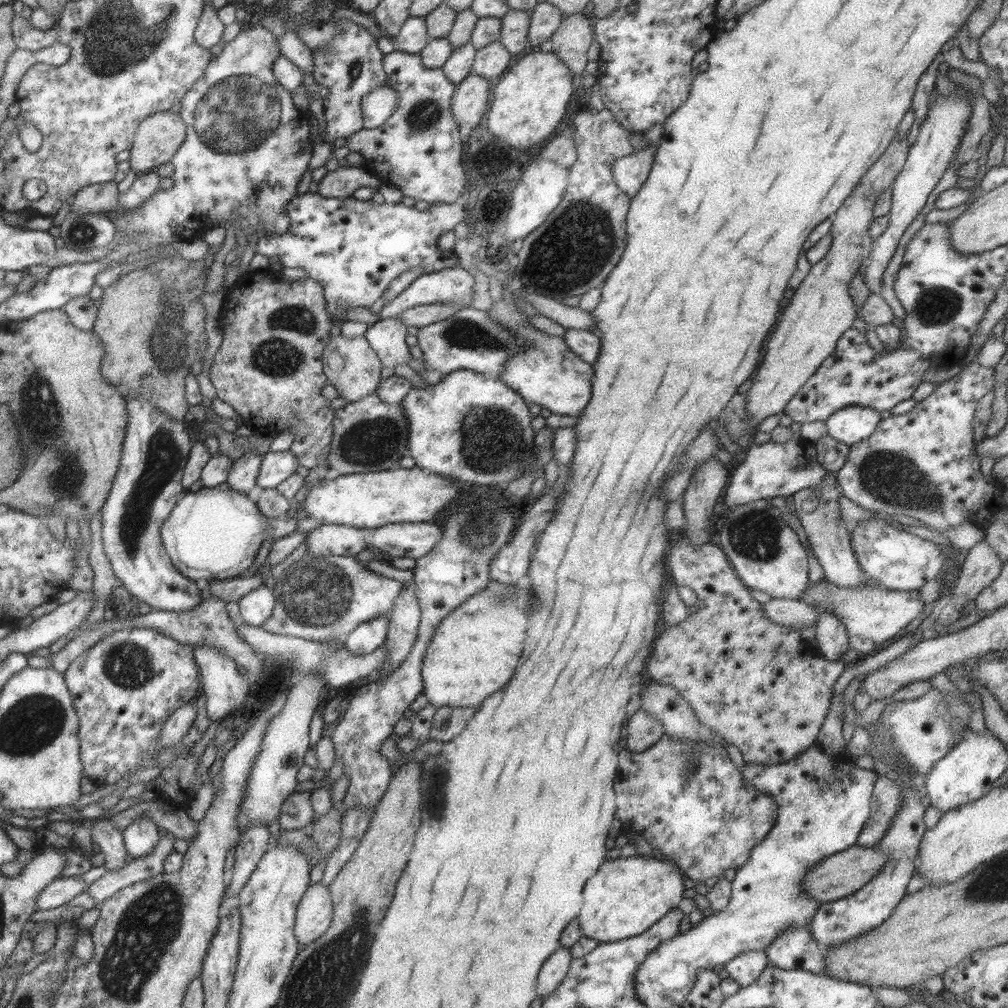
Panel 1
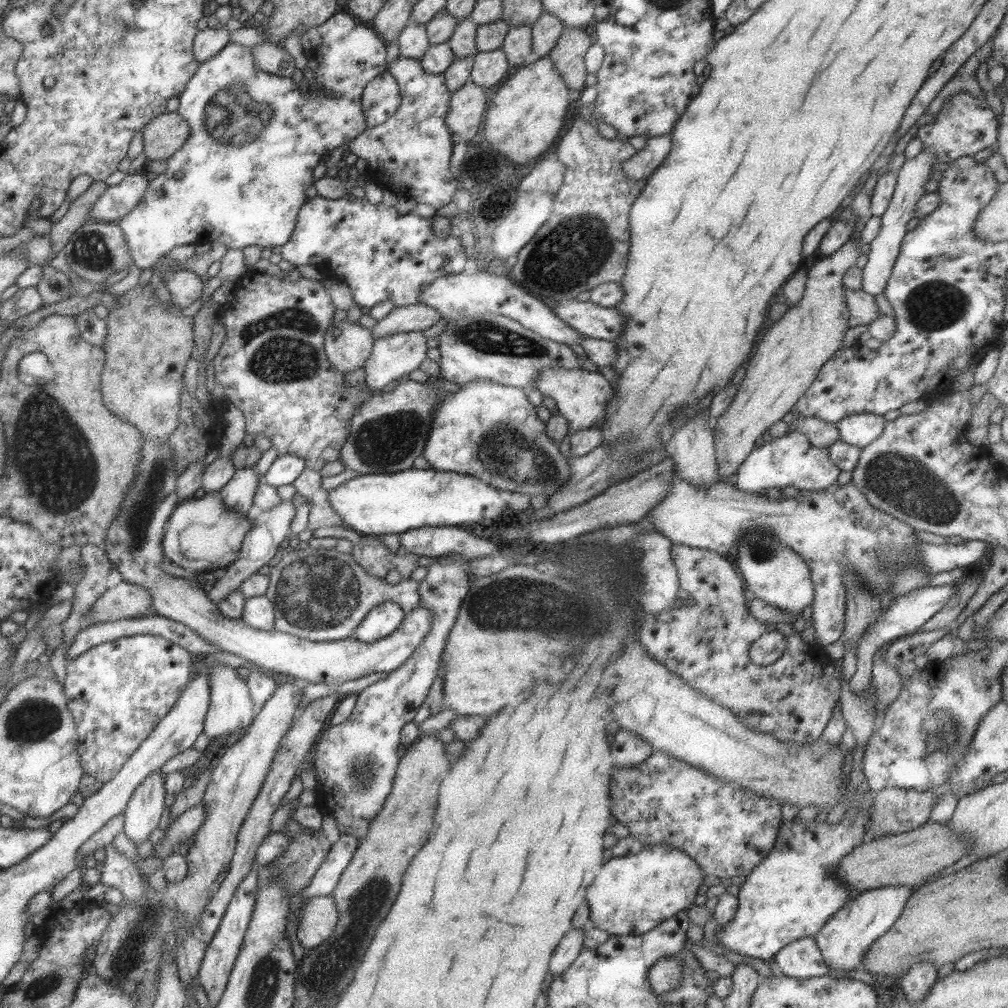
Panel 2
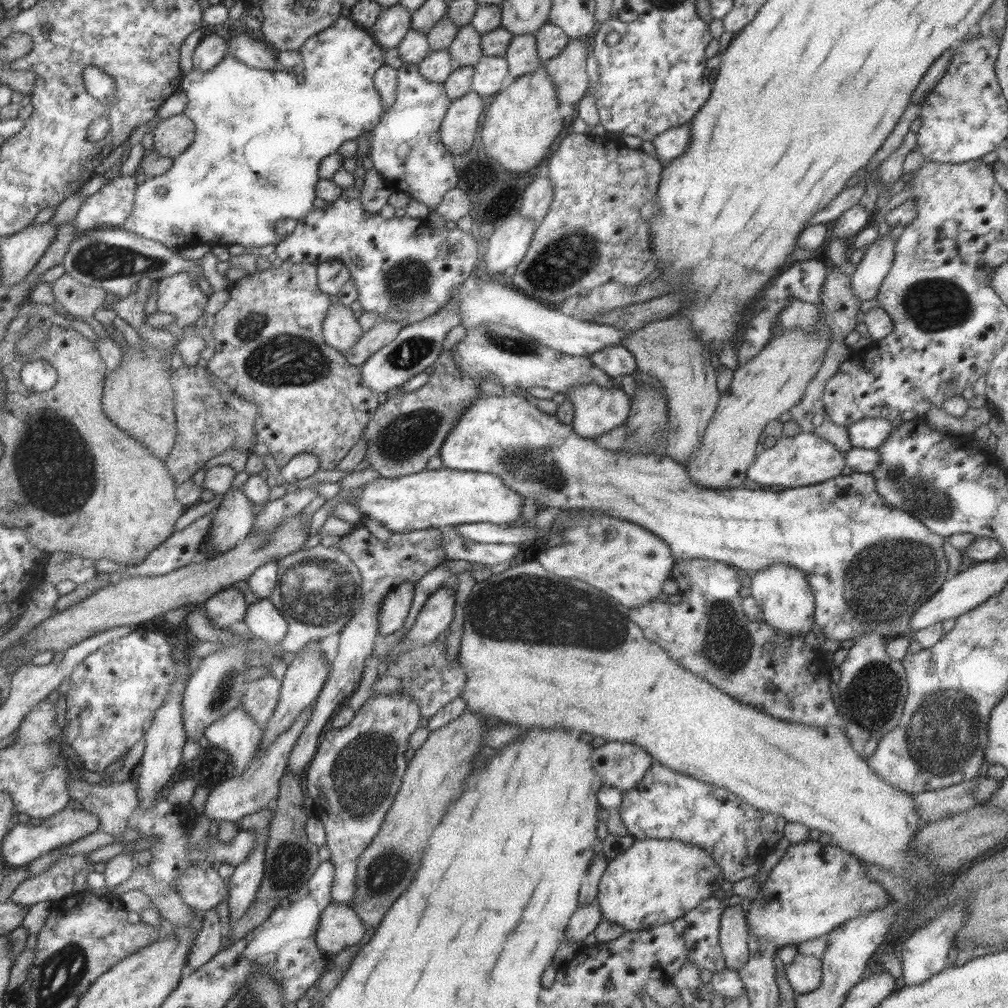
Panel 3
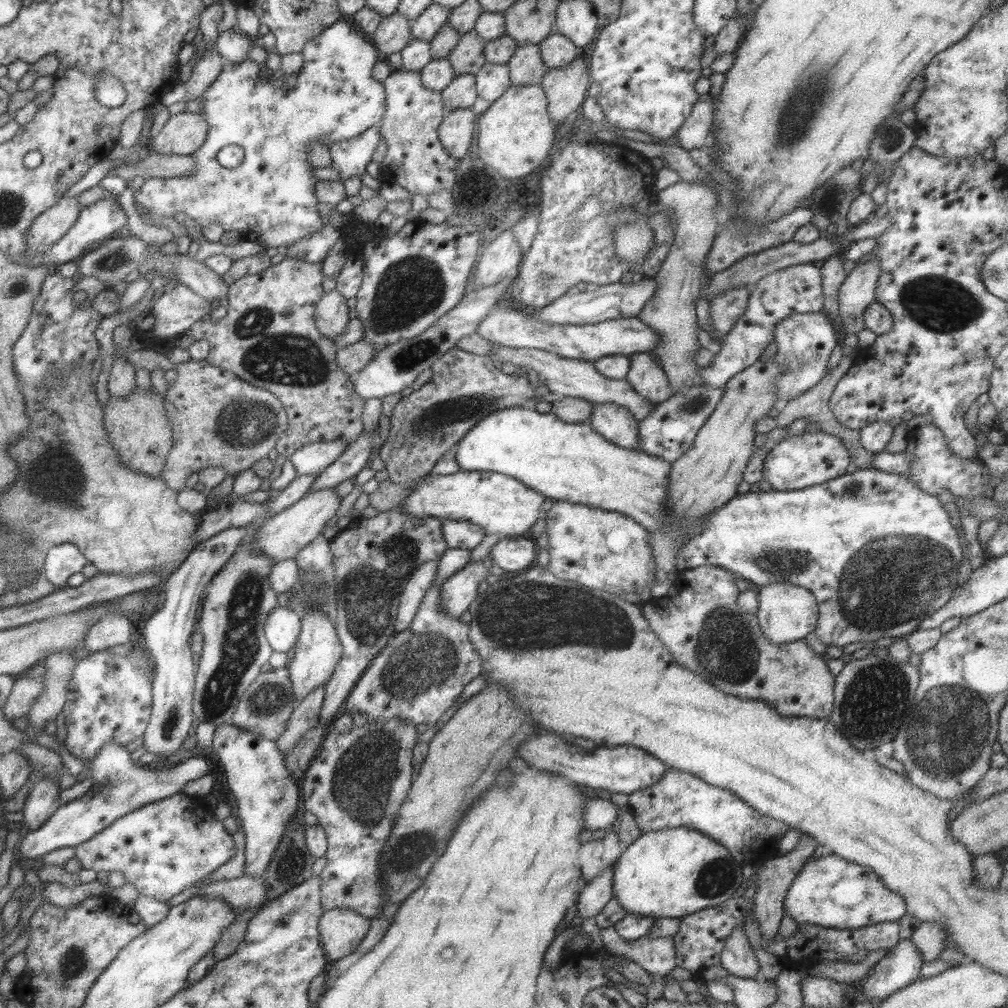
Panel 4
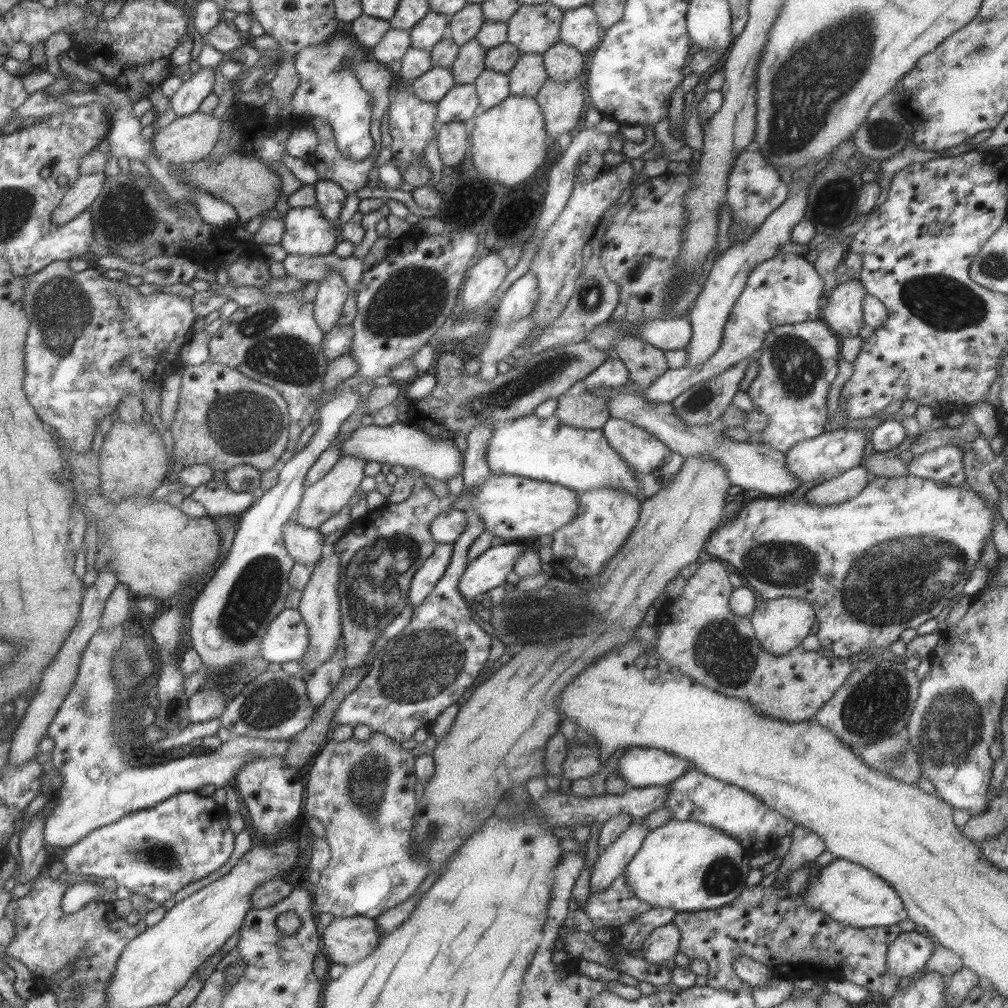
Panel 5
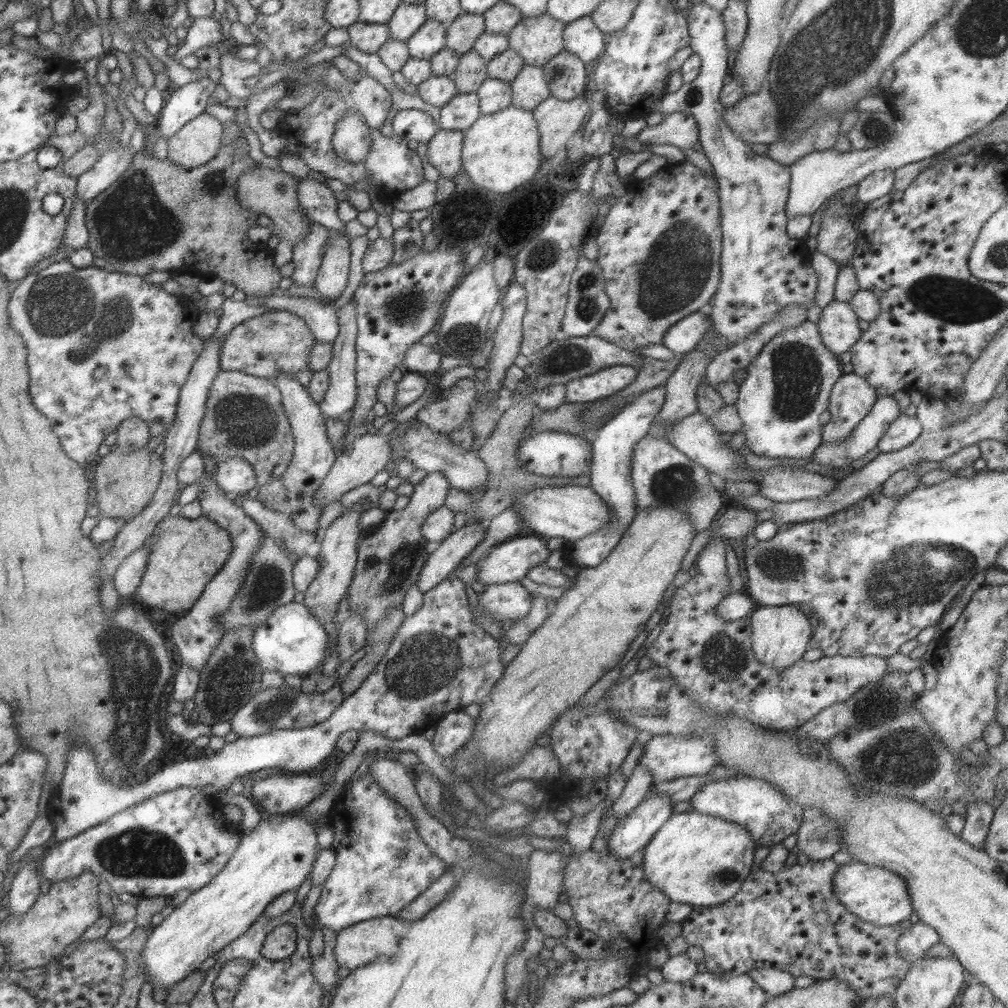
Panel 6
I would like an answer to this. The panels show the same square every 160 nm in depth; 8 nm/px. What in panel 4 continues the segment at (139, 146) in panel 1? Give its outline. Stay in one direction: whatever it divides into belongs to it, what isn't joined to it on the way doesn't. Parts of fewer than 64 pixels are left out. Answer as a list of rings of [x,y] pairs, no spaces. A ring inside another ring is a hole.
[[[182,111],[169,116],[157,136],[148,140],[151,152],[186,156],[204,144],[207,125],[199,114]]]

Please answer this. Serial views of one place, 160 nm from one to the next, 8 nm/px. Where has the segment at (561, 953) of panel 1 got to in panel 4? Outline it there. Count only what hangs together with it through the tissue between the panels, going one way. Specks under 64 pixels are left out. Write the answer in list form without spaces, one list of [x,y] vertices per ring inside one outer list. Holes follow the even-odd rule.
[[[612,864],[579,890],[576,912],[579,918],[594,918],[612,897]]]

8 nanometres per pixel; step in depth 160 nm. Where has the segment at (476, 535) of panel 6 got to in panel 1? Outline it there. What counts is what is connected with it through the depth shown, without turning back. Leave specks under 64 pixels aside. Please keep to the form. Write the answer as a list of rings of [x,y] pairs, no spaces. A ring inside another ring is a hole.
[[[387,614],[379,615],[375,619],[359,624],[352,632],[349,632],[344,649],[349,651],[351,656],[367,656],[376,648],[379,648],[385,636],[387,636]]]

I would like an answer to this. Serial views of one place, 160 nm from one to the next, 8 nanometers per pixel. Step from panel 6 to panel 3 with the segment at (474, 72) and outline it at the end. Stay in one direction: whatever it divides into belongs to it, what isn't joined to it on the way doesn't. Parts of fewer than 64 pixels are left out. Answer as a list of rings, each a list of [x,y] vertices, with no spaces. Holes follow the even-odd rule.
[[[470,24],[458,27],[457,34],[446,49],[455,67],[473,66],[482,55],[480,32]]]

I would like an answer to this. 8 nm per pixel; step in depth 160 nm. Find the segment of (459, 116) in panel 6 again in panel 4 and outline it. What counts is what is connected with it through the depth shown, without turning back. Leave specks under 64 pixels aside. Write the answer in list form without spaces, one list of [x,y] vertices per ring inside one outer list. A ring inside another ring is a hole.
[[[471,74],[456,75],[440,94],[446,113],[453,112],[457,108],[471,108],[477,97],[474,76]]]

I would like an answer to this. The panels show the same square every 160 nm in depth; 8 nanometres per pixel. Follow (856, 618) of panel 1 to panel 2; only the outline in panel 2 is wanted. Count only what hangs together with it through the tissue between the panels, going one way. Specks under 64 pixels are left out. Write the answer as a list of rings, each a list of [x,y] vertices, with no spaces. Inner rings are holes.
[[[958,580],[945,586],[927,585],[923,588],[913,588],[911,592],[903,594],[893,604],[889,604],[885,610],[879,611],[879,616],[875,618],[875,622],[867,628],[867,632],[859,637],[859,640],[856,640],[856,669],[847,684],[851,693],[861,695],[869,687],[870,680],[872,680],[872,658],[877,648],[886,642],[917,633],[917,630],[937,612],[937,609],[953,596],[957,583]]]

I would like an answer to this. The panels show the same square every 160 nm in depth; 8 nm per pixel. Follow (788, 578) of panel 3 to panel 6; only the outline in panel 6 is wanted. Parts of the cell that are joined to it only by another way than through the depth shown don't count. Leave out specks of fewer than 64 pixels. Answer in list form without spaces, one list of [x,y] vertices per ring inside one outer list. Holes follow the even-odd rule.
[[[795,605],[758,606],[747,618],[751,630],[752,651],[755,658],[771,668],[782,669],[801,659],[808,650],[812,636],[807,616]]]

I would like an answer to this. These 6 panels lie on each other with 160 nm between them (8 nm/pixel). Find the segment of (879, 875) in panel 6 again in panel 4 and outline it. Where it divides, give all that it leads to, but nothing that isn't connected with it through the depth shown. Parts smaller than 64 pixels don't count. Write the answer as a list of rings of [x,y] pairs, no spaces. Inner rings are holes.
[[[833,853],[806,860],[788,886],[782,907],[784,914],[789,914],[796,924],[837,929],[897,921],[906,914],[904,900],[889,890],[874,871],[856,862],[843,860]]]

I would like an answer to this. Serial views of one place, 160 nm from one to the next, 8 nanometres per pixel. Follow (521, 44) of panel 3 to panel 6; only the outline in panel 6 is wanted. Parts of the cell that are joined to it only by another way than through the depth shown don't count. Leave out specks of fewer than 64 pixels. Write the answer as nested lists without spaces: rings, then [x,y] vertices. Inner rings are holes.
[[[524,63],[519,73],[510,82],[511,103],[517,108],[532,112],[550,92],[542,66]]]

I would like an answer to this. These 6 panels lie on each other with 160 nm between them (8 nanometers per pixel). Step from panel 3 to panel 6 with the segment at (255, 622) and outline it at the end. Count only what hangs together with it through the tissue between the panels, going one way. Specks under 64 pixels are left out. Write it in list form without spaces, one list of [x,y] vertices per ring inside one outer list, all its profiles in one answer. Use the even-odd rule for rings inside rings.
[[[299,598],[275,609],[252,635],[252,649],[262,670],[276,670],[285,674],[304,674],[323,658],[328,628],[321,627],[319,621],[300,604]]]

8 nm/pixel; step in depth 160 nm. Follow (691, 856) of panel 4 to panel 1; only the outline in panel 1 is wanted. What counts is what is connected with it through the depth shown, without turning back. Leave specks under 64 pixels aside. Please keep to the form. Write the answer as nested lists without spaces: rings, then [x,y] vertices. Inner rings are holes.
[[[632,855],[606,860],[583,886],[583,908],[577,914],[581,934],[585,938],[594,938],[598,943],[615,942],[630,936],[641,934],[656,923],[669,910],[676,908],[681,898],[688,893],[683,889],[682,872],[672,861],[665,862],[655,857]]]

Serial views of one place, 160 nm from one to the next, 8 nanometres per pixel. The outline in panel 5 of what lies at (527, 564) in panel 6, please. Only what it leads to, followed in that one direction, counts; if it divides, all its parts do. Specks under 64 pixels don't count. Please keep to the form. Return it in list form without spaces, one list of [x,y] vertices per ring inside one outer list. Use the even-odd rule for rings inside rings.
[[[494,543],[489,548],[484,549],[482,554],[469,561],[465,572],[461,574],[461,580],[457,582],[457,591],[460,592],[461,597],[467,602],[471,602],[478,594],[483,595],[494,587],[503,586],[506,582],[506,574],[513,570],[513,564],[515,564],[517,556],[528,547],[533,546],[519,543]]]

